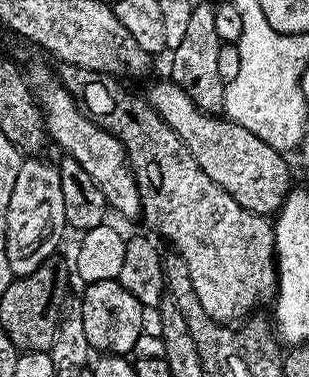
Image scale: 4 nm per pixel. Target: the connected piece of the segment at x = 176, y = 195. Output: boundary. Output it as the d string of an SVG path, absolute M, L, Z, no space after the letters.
M63 65L58 69L60 71L57 71L57 75L63 84L63 88L75 98L75 103L83 111L84 115L87 115L101 129L105 129L111 135L117 136L121 141L123 150L127 153L127 165L131 168L131 172L134 173L137 181L137 189L143 206L141 219L144 219L156 231L156 233L154 232L156 236L164 235L175 246L172 248L185 261L185 265L189 265L189 278L193 280L193 293L197 293L197 301L201 305L201 309L205 309L205 313L209 313L209 317L213 317L217 322L231 325L236 322L234 319L245 318L258 303L270 304L275 298L275 292L279 290L279 269L275 257L275 228L272 220L266 215L258 215L241 205L237 205L237 201L233 201L233 197L229 197L229 193L225 193L225 189L221 189L221 185L217 185L209 177L205 177L205 173L197 165L197 161L191 156L189 149L181 141L181 137L177 137L174 129L151 108L151 104L147 102L142 94L134 95L133 92L126 91L119 84L122 82L116 76L105 75L101 71L87 71L84 67L72 67L70 65Z

